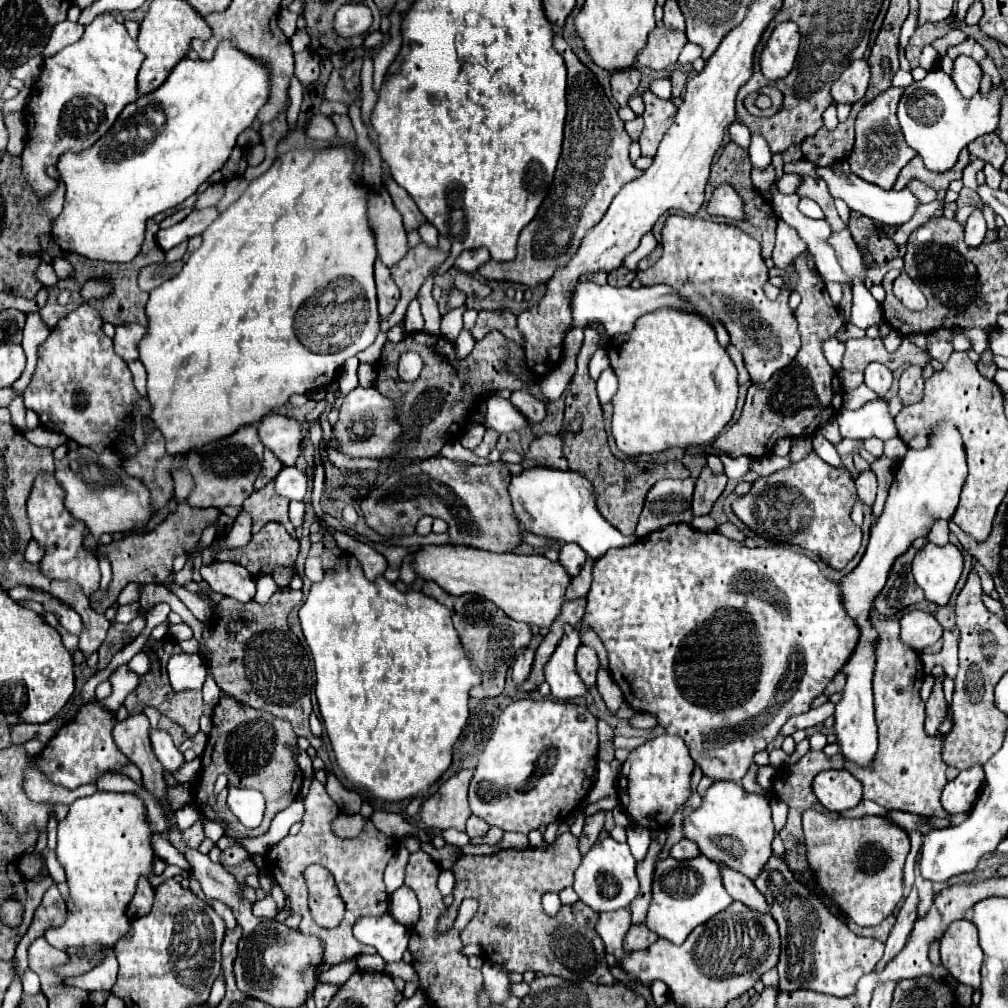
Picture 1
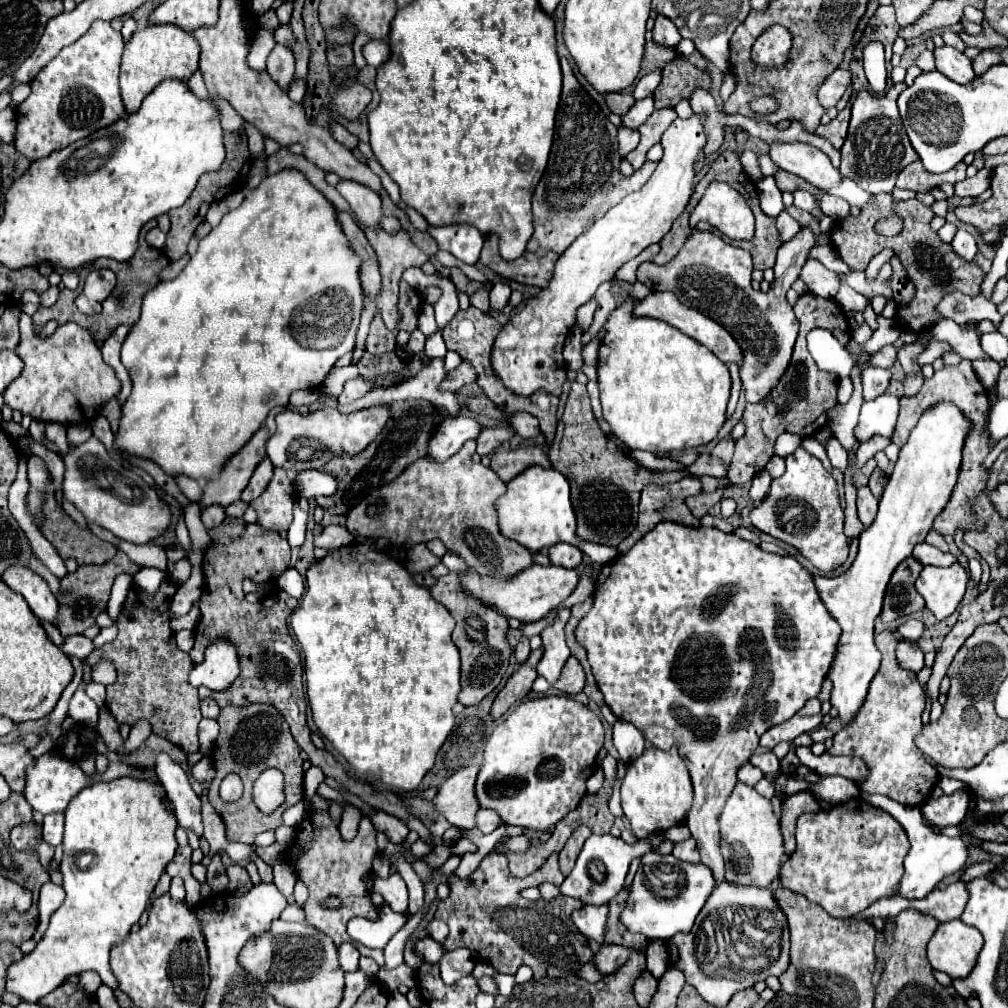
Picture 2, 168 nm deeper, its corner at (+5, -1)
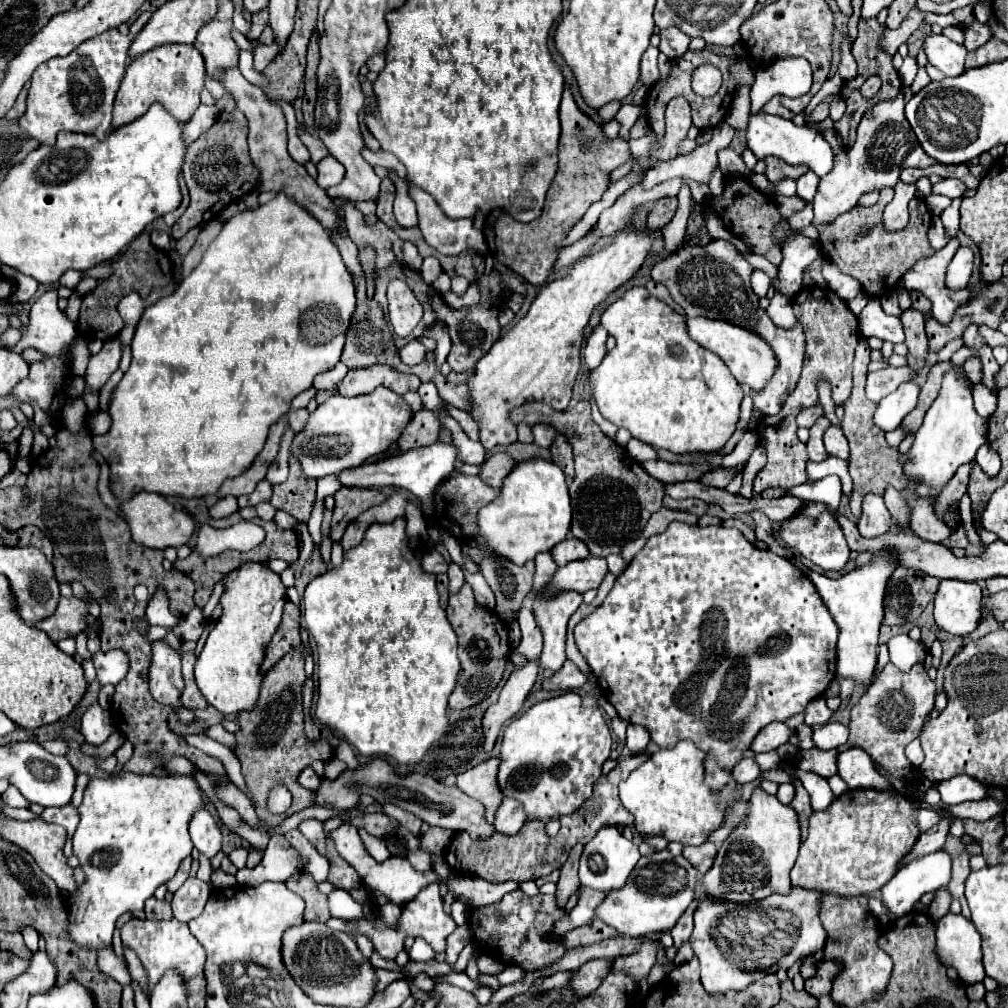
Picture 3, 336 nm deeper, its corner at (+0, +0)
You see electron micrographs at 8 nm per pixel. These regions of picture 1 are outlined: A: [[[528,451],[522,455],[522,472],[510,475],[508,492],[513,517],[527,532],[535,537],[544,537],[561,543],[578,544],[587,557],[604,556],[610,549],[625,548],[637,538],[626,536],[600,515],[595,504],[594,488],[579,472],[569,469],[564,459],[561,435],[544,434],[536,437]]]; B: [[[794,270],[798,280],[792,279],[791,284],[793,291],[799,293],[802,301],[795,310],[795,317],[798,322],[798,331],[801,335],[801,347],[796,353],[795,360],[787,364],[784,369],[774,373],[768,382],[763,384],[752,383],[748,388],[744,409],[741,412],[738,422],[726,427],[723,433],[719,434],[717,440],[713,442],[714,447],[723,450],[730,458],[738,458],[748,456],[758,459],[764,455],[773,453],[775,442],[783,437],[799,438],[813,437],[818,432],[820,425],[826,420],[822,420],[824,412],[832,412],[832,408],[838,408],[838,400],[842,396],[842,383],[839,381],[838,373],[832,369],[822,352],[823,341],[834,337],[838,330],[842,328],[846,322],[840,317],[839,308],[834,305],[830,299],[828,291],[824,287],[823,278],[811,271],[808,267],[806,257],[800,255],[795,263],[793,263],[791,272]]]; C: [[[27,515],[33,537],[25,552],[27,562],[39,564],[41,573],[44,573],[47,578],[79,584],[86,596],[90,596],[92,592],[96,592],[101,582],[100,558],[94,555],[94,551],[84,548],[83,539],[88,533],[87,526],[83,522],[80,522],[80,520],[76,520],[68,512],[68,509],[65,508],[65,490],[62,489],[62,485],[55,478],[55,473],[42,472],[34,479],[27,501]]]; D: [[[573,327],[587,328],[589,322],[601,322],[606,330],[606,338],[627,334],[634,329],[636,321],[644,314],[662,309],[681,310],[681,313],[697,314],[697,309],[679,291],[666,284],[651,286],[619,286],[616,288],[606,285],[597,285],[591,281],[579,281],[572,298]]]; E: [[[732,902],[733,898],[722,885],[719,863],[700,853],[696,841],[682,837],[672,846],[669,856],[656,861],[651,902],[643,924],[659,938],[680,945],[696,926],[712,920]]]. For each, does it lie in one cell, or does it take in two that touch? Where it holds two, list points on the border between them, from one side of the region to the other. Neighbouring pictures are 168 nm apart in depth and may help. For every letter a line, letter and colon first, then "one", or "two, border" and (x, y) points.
A: two, border (524, 469), (535, 465), (568, 469)
B: one
C: two, border (33, 539), (44, 550), (39, 563)
D: one
E: two, border (700, 853), (695, 857), (687, 859), (676, 859), (669, 855)

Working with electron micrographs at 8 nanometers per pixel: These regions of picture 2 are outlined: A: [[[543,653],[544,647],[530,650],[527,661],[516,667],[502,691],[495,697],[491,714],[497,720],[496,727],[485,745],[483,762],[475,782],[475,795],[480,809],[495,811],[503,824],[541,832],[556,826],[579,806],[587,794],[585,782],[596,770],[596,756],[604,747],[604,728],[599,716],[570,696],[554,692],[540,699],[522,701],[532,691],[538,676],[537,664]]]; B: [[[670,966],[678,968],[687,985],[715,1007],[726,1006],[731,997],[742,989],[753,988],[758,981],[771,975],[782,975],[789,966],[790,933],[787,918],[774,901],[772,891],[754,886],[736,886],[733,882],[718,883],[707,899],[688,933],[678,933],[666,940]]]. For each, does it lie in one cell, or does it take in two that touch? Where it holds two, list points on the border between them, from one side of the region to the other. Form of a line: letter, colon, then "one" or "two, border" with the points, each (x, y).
A: two, border (522, 701), (516, 703), (497, 721)
B: one

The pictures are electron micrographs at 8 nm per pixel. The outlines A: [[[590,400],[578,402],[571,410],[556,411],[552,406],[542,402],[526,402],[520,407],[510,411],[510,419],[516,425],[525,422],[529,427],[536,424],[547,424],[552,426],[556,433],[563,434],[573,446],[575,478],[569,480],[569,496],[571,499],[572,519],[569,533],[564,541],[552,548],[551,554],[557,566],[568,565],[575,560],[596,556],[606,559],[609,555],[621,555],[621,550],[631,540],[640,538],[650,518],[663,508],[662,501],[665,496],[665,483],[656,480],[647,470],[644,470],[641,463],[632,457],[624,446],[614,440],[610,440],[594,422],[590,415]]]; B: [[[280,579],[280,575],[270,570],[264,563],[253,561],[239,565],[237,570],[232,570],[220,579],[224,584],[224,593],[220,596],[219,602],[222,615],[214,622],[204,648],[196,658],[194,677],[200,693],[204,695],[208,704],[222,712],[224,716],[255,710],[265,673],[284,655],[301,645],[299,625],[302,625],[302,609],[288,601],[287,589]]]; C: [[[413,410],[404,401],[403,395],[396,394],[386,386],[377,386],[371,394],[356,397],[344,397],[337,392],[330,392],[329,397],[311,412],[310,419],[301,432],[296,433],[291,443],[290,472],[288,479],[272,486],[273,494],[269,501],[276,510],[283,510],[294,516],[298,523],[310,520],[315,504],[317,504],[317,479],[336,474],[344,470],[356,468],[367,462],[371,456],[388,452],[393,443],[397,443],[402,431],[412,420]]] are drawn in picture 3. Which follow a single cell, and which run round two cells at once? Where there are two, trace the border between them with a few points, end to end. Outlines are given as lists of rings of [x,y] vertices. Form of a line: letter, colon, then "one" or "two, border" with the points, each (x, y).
A: two, border (570, 534), (577, 537), (587, 547), (590, 555)
B: two, border (287, 600), (282, 608), (279, 625), (265, 647), (260, 663), (260, 670), (264, 673)
C: two, border (292, 455), (299, 461), (302, 470), (308, 476), (316, 479)

